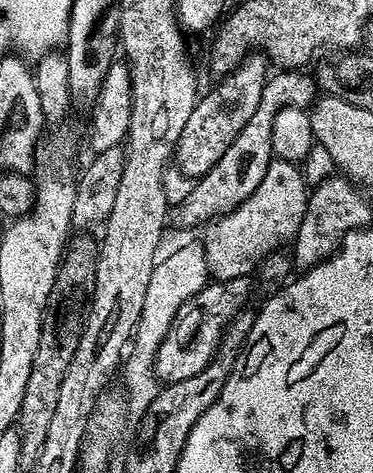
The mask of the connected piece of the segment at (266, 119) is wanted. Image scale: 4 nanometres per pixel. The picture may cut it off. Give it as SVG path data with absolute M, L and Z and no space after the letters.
M283 69L275 74L268 78L261 93L261 105L257 105L257 113L249 117L245 129L237 133L237 141L233 141L229 149L225 149L221 161L217 161L217 165L213 165L207 175L198 176L196 183L199 184L180 201L176 211L174 208L173 223L177 226L202 228L219 216L229 214L261 184L261 179L273 160L271 133L276 113L283 107L310 108L317 95L315 81L310 74L299 69Z

